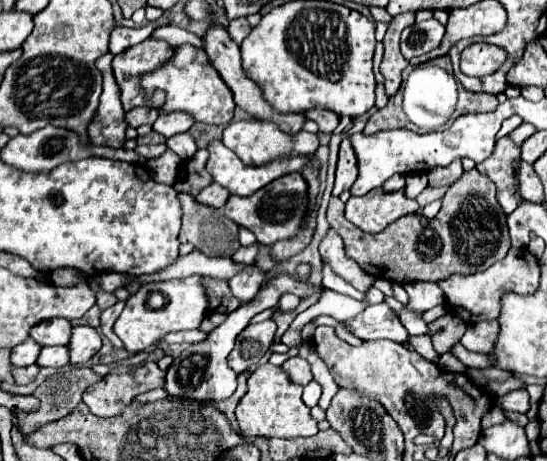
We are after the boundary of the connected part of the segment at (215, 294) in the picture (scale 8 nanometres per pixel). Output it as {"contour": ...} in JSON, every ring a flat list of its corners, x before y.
{"contour":[[204,277,202,285,210,301,208,313,229,314,241,305,240,301,232,295,227,281]]}

